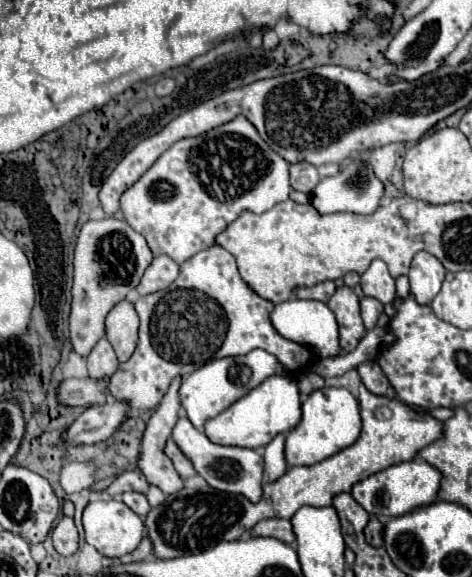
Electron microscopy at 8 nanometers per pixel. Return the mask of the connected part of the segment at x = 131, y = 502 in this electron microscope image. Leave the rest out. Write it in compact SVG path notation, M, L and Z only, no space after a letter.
M126 492L126 494L122 494L122 502L124 502L128 508L132 508L138 516L146 516L146 514L150 512L150 504L148 504L148 500L146 500L144 494Z

